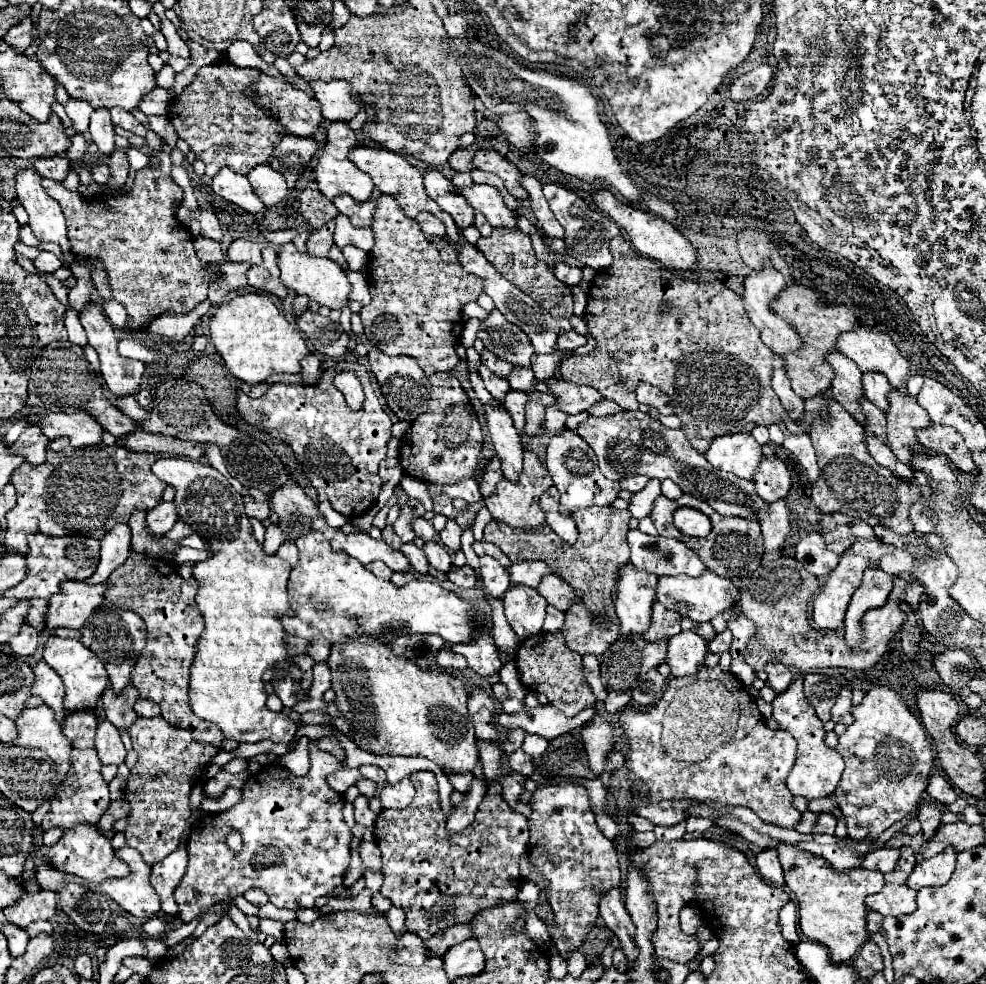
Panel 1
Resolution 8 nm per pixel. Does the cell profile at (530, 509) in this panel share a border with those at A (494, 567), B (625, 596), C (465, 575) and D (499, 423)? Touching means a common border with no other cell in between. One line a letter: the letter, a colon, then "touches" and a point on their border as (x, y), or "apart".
A: apart
B: apart
C: apart
D: touches (521, 471)

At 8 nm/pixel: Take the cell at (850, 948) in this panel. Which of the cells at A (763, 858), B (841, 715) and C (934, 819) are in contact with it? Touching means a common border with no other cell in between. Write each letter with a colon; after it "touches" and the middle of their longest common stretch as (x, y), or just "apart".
A: touches (780, 864)
B: apart
C: apart

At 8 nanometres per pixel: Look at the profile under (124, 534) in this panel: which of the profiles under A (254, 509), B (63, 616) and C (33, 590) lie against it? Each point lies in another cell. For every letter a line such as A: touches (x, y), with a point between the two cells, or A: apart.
A: apart
B: touches (95, 583)
C: touches (98, 560)

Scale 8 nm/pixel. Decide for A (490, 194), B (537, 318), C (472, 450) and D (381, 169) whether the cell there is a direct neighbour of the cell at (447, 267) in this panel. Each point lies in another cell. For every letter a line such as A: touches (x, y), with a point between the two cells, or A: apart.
A: apart
B: touches (469, 272)
C: touches (439, 372)
D: touches (400, 206)

